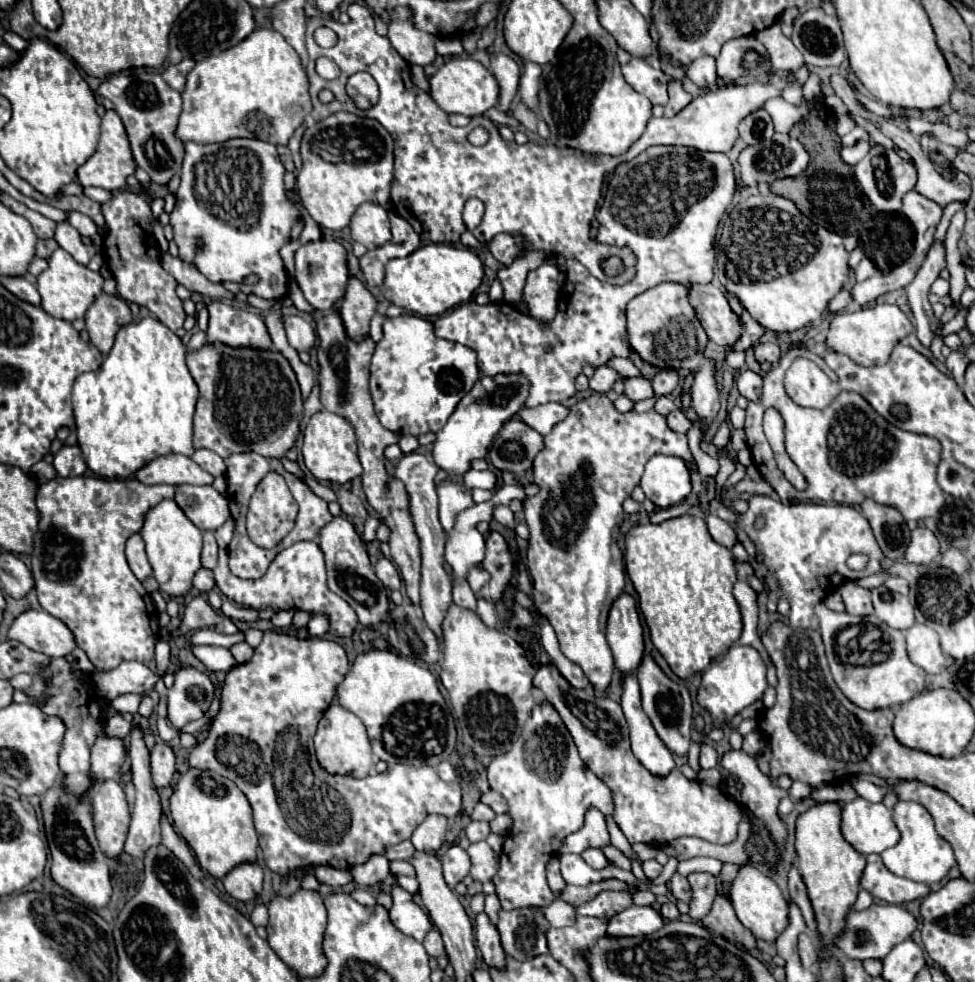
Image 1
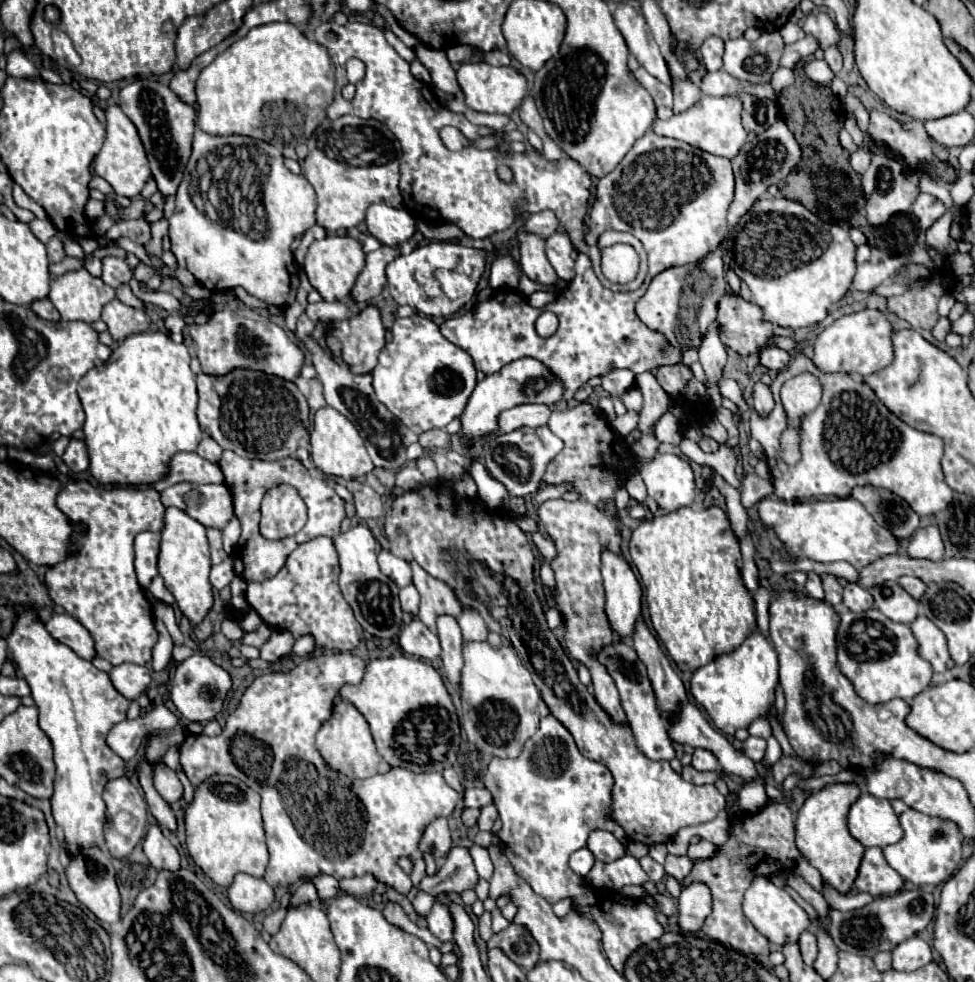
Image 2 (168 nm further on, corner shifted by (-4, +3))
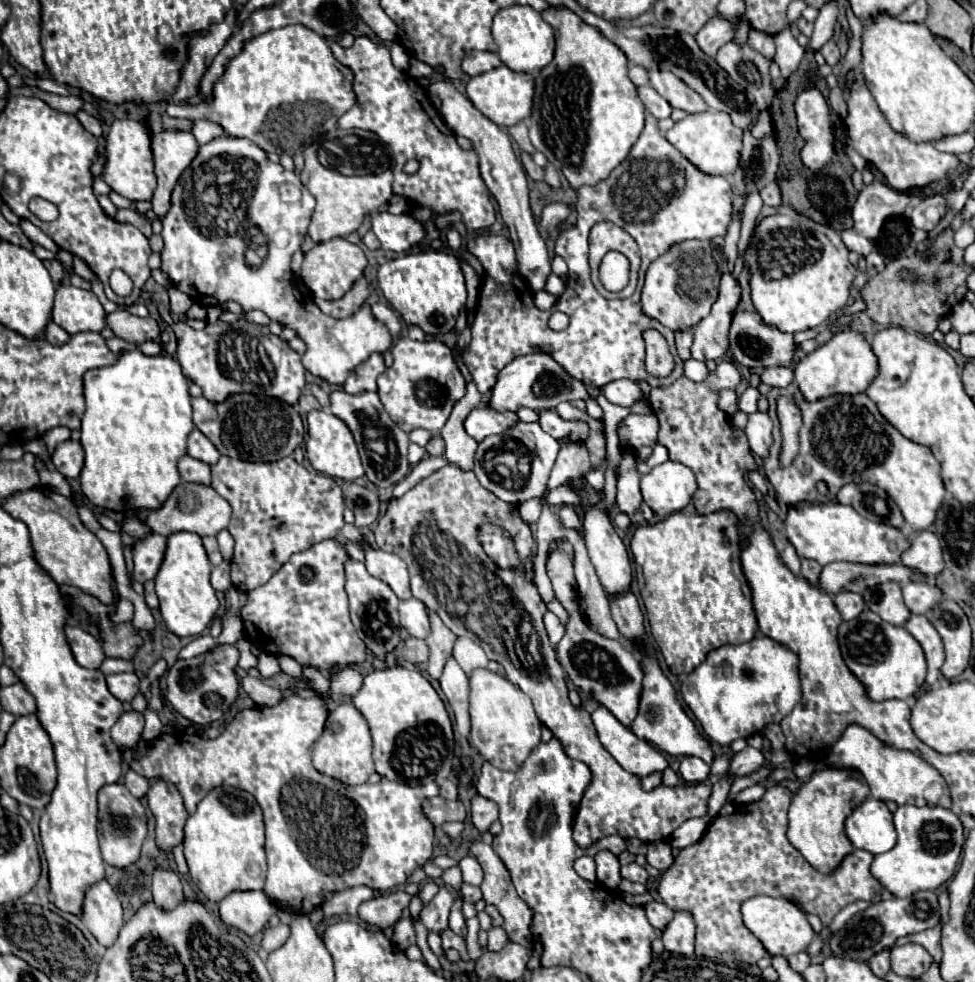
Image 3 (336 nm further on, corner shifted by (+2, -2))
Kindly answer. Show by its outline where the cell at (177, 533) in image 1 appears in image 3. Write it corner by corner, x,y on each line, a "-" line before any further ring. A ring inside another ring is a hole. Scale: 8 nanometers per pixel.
177,532
167,538
167,554
155,576
155,592
165,626
175,636
199,636
213,622
219,610
219,598
209,582
211,562
205,554
201,538
191,532

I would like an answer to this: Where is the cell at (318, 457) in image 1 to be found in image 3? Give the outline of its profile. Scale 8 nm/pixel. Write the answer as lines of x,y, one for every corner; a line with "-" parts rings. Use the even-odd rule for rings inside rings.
313,410
307,416
307,432
309,432
309,440
307,440
307,458
311,462
311,466
317,472
323,472
331,478
343,478
343,480
357,480
365,474
363,466
361,466
361,458
357,452
357,444
351,436
351,430
347,428
347,424
343,420
339,420
331,410

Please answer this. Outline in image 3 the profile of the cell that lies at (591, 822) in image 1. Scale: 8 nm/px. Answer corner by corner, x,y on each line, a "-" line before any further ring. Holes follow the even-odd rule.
603,850
595,856
597,862
597,882
601,886
605,886
609,892
619,892
619,860
615,854

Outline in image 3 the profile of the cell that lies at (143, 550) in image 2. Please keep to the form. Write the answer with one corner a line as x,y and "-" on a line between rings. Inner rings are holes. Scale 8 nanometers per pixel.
147,534
143,540
137,542
133,550
135,550
133,552
133,562
135,562
133,578
141,584
147,580
153,580
167,550
167,538
159,534

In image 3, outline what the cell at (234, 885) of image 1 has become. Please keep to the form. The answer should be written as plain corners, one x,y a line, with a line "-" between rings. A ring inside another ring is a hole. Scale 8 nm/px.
233,892
219,902
221,920
247,936
261,932
275,910
265,892

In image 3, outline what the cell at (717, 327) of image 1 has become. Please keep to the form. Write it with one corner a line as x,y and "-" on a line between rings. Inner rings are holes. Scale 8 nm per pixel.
735,312
733,324
731,324
731,352
737,364
743,364
747,368
771,368
771,366
791,366
797,344
791,334
785,334
777,330
775,326
769,326
763,322
763,318
757,312

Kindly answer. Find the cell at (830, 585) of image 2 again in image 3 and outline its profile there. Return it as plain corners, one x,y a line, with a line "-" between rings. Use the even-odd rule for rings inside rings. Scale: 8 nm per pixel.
801,558
801,576
807,578
813,586
817,586
817,582
819,582
819,572
821,572
821,566
815,560

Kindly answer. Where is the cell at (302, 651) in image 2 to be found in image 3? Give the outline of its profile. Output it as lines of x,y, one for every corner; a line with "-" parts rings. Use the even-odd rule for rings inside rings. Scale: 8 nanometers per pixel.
261,654
257,668
259,668
259,672
263,678
271,678
271,676
281,672
278,660
272,654

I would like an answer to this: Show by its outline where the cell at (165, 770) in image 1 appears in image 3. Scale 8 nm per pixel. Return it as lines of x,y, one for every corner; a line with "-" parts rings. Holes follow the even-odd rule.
157,780
149,792
149,808
155,816
155,840
161,852
169,854
177,844
183,842
183,826
187,820
187,810
177,788
169,782

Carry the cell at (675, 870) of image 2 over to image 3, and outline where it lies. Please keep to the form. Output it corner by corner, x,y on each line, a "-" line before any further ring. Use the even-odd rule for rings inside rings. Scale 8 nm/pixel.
665,840
651,842
651,844
649,844
649,850
647,850
647,862
649,862
653,868
665,872
665,870
673,864
673,856
671,856
671,846
669,846
669,842
665,842

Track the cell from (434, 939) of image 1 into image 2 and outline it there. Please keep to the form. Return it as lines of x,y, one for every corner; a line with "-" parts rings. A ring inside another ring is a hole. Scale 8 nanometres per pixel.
435,903
431,913
427,915
427,929
441,941
447,943
453,939
453,919
445,905

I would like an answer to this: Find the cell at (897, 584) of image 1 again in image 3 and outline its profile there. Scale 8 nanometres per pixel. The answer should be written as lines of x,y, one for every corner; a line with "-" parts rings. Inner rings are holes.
909,582
903,586
903,598
913,614
927,614
939,600
943,592
931,582

